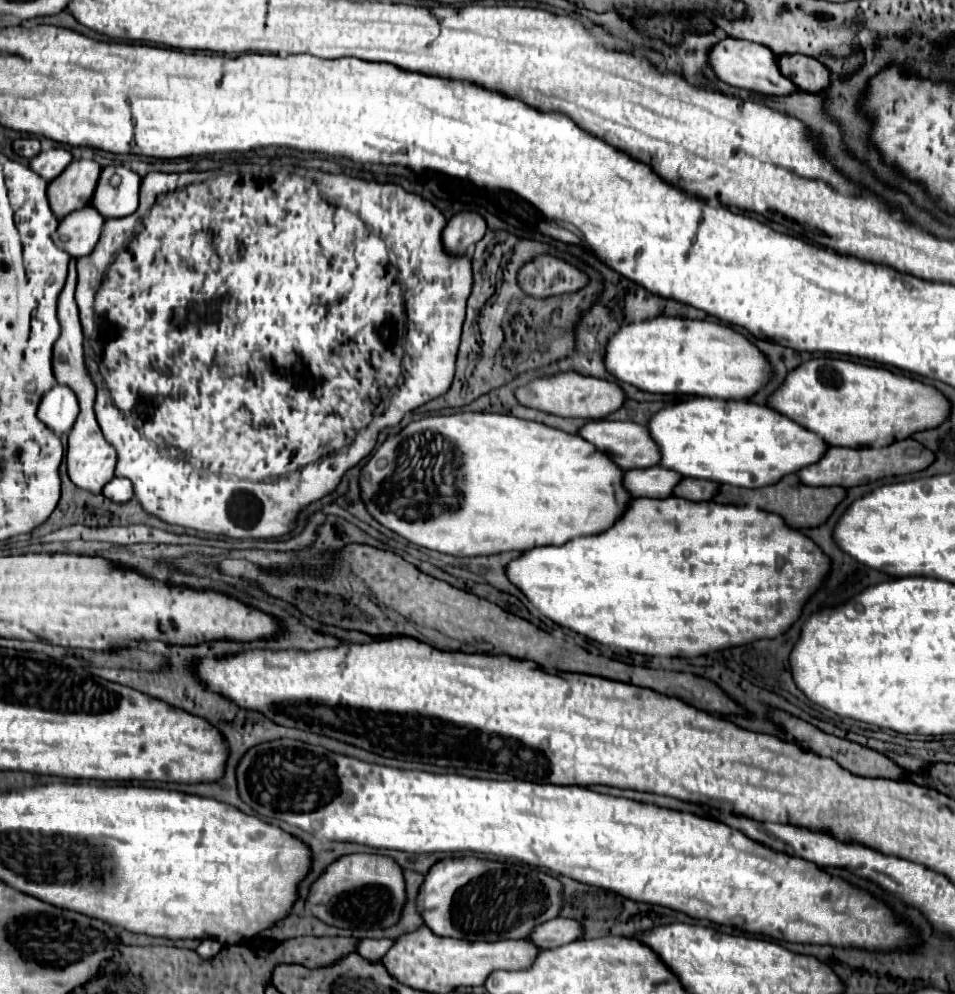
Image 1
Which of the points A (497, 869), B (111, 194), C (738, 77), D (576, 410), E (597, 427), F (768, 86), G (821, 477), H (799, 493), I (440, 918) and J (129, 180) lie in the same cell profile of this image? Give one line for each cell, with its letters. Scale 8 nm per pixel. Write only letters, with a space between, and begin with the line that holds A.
A I
B J
C F
D
E
G
H

